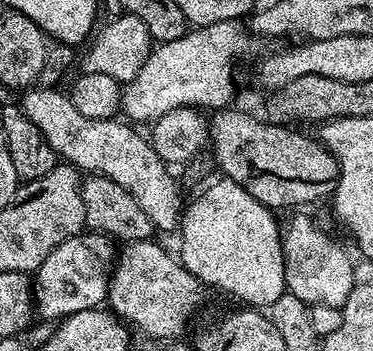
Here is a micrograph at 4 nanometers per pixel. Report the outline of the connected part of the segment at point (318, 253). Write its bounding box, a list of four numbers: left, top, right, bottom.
[281,213,354,307]

